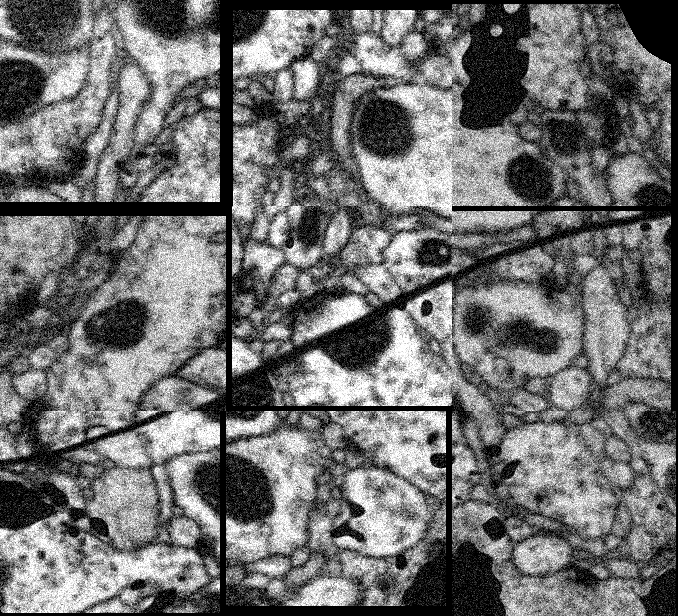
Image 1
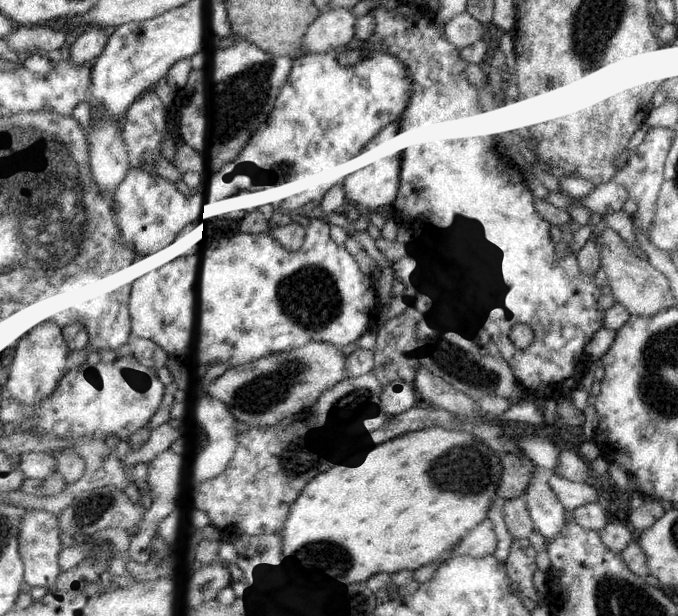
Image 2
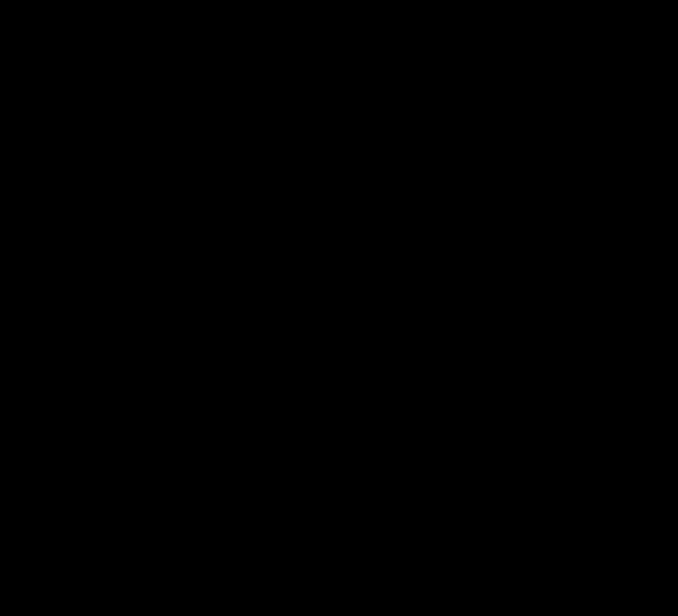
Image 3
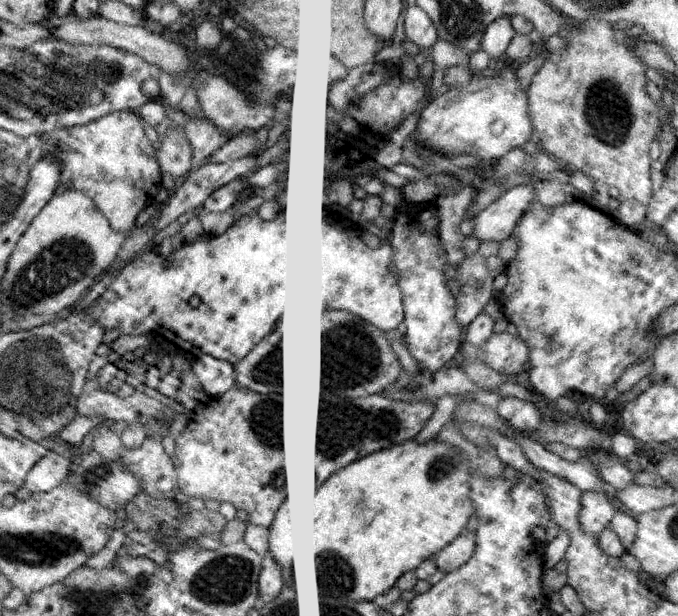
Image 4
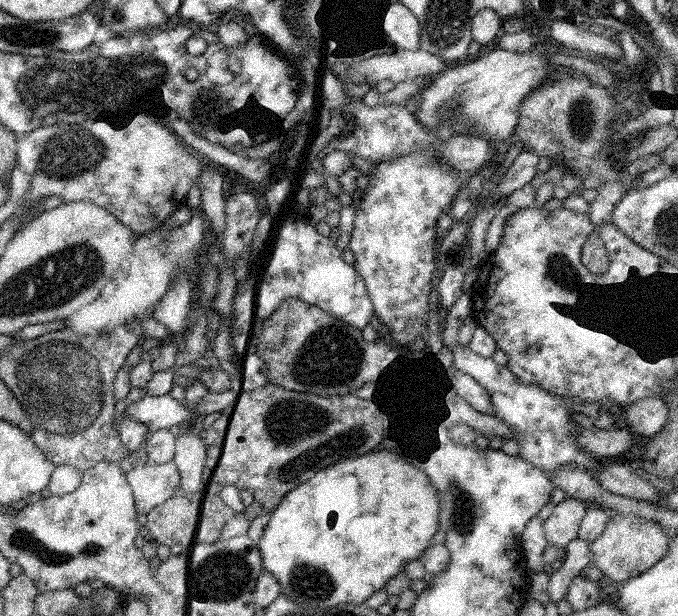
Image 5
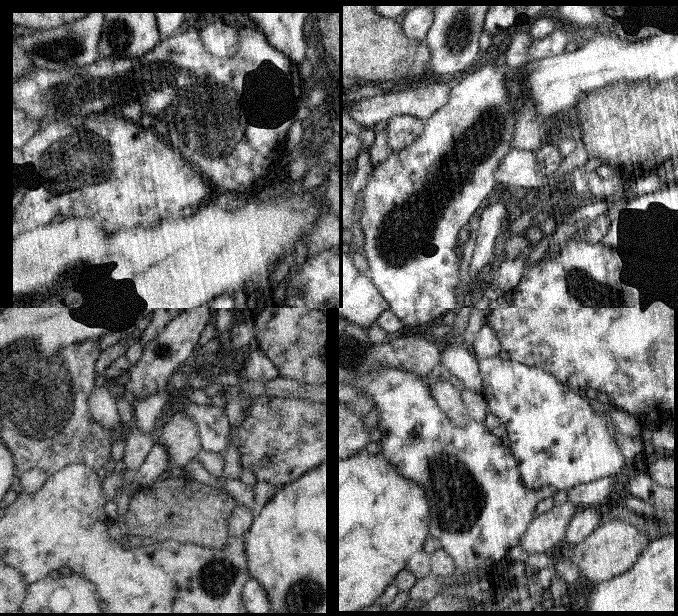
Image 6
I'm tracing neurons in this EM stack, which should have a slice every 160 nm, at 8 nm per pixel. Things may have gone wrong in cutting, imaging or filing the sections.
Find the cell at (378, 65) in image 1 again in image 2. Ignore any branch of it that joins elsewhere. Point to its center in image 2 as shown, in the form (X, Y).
(570, 494)

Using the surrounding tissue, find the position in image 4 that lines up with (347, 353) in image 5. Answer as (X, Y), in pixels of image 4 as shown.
(373, 356)

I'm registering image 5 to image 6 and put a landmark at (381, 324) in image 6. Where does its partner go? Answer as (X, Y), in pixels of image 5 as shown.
(373, 326)

